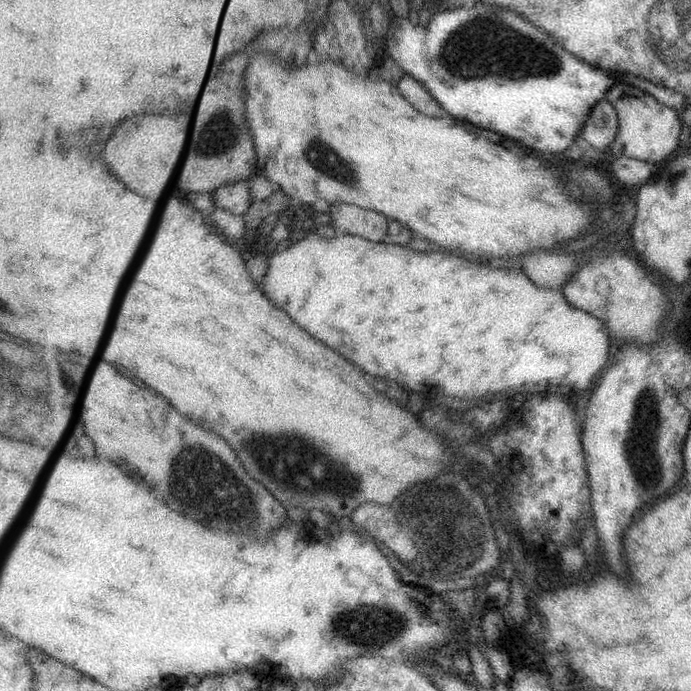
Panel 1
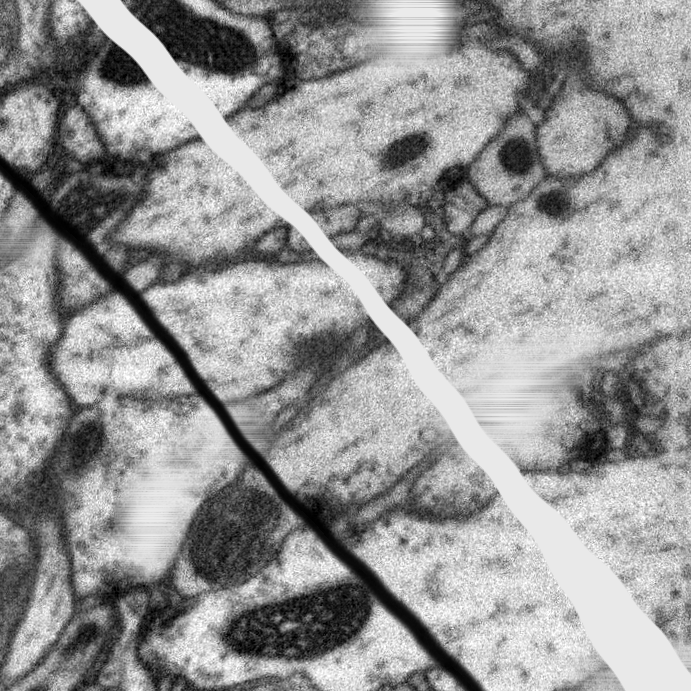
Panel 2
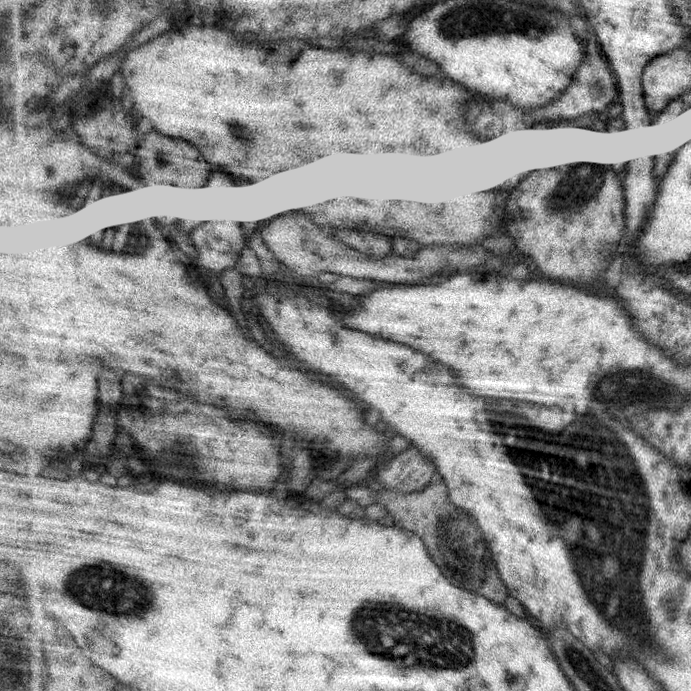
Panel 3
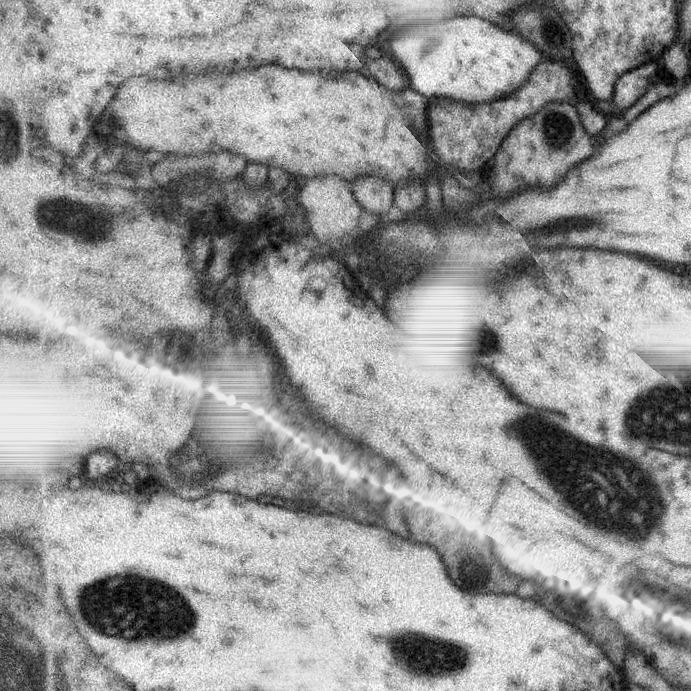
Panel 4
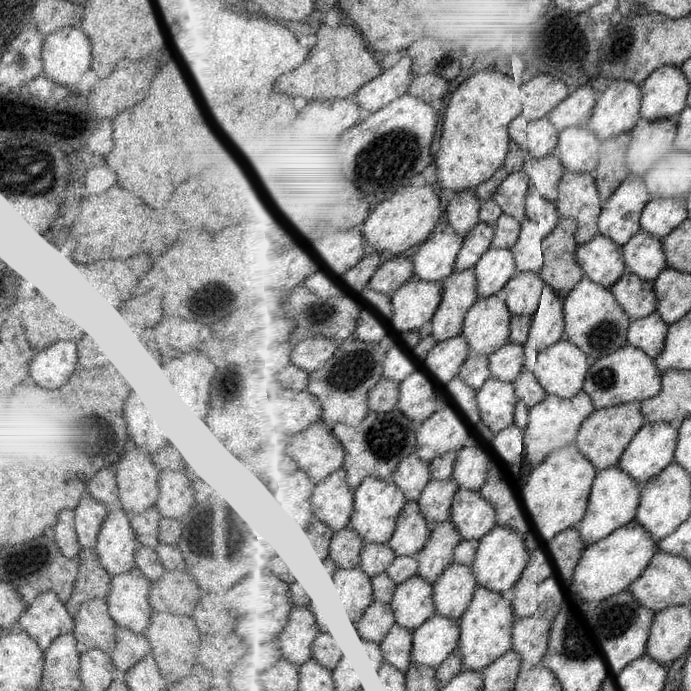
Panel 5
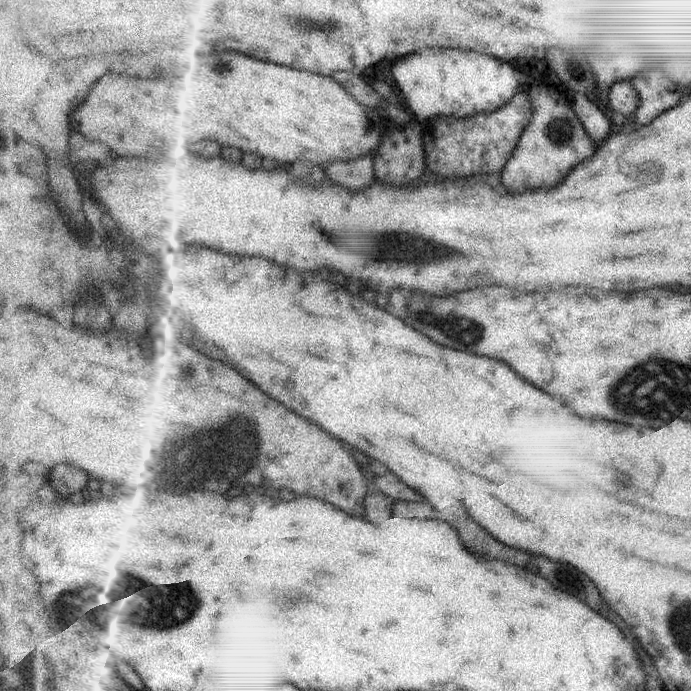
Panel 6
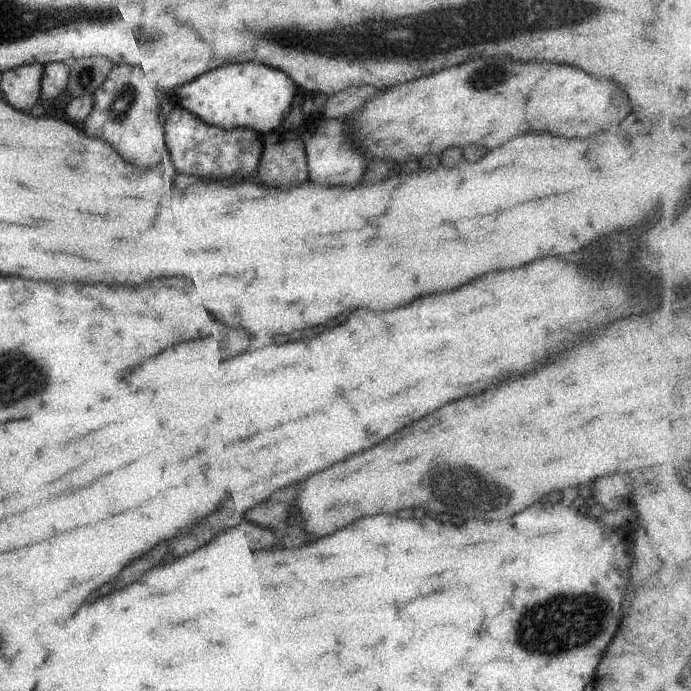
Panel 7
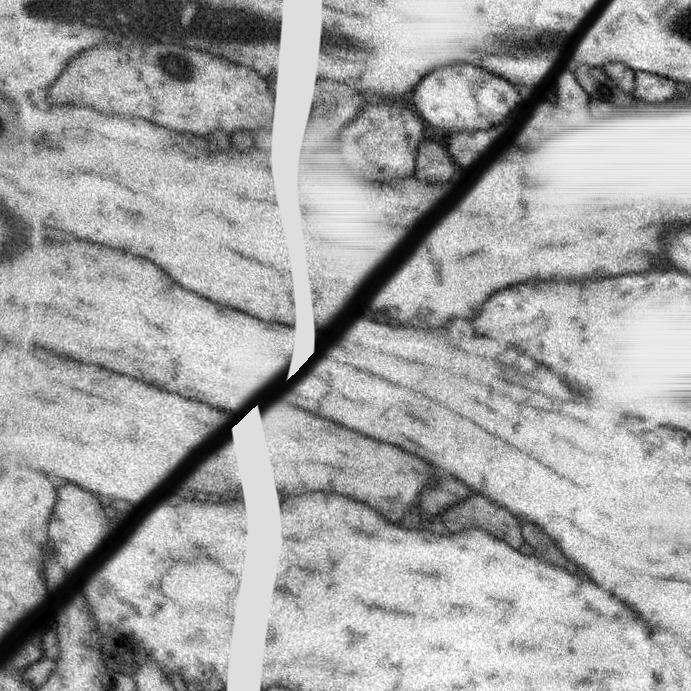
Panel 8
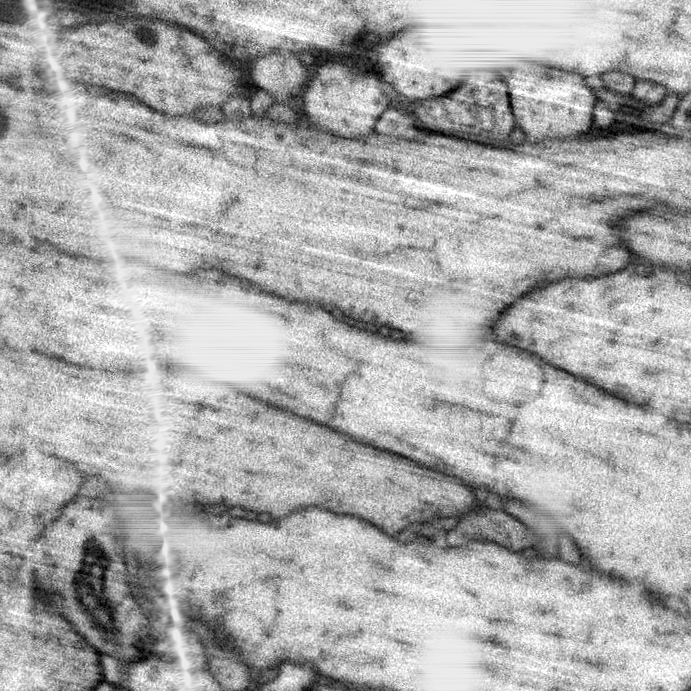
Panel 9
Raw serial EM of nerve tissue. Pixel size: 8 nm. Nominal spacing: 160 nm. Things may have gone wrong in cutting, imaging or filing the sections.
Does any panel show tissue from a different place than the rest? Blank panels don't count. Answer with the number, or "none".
5

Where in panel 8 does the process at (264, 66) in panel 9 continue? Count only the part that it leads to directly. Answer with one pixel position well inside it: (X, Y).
(333, 104)

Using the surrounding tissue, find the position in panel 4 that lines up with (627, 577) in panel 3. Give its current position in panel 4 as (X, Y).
(636, 548)

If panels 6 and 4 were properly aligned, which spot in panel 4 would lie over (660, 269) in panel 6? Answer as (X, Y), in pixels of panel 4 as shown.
(650, 241)

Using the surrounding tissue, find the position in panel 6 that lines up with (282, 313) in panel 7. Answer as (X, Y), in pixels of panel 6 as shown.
(399, 297)

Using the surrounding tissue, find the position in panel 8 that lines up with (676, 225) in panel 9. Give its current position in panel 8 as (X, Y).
(670, 217)

